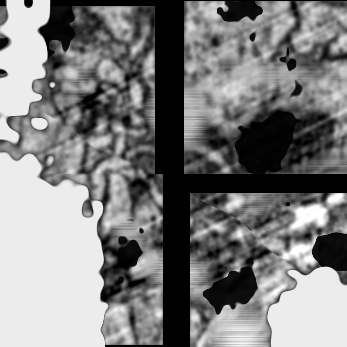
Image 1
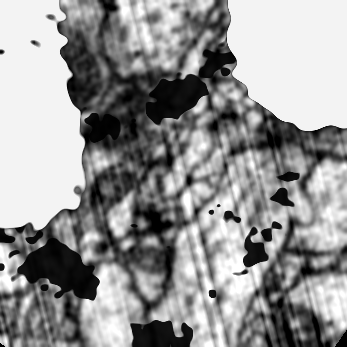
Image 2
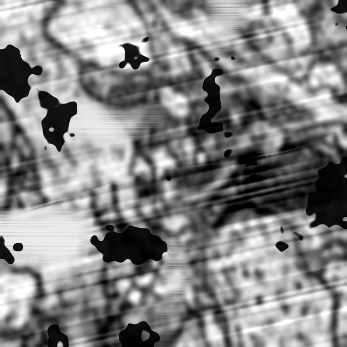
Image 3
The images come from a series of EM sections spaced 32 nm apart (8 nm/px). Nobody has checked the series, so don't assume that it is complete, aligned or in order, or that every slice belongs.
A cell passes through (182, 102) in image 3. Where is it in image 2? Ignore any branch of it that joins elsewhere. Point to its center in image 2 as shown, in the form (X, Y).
(121, 217)

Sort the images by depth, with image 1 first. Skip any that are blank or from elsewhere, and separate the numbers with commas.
1, 3, 2

